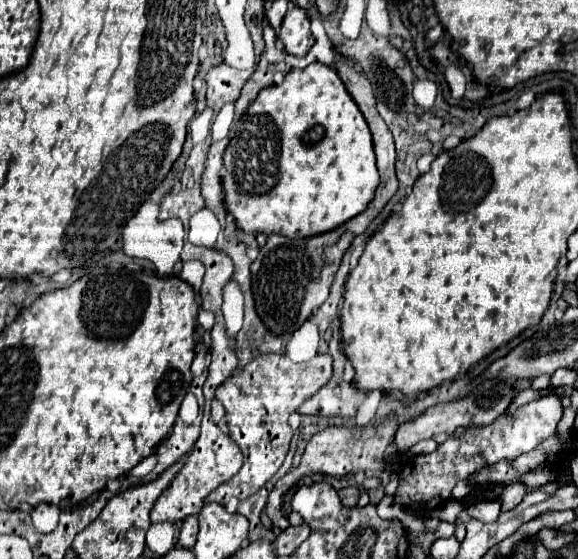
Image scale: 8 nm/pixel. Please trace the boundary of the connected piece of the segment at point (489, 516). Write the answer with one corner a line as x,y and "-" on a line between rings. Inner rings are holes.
494,499
494,501
482,501
476,505
470,505
468,513
470,513
470,517
474,517
482,523
494,523
500,513
500,501

